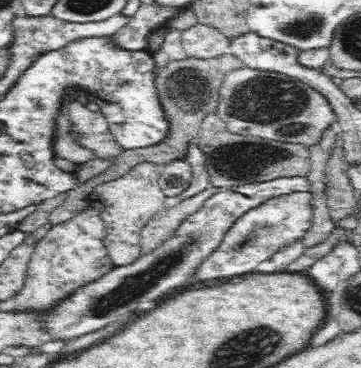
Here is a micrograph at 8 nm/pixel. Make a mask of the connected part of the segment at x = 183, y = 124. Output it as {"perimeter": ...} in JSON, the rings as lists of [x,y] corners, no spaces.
{"perimeter":[[[232,53],[222,55],[214,59],[184,58],[182,60],[169,61],[166,67],[157,72],[155,84],[159,99],[163,104],[163,111],[171,123],[171,132],[164,142],[158,145],[124,150],[116,159],[114,164],[104,172],[93,176],[78,187],[66,191],[67,197],[64,202],[56,207],[48,219],[49,222],[59,224],[81,213],[82,210],[89,206],[88,198],[91,191],[100,184],[118,179],[118,177],[128,173],[132,167],[140,163],[156,163],[162,167],[172,160],[182,160],[185,157],[187,143],[190,138],[197,137],[197,131],[201,127],[202,117],[206,117],[210,112],[214,112],[217,107],[217,88],[220,87],[221,81],[229,71],[233,69],[244,68],[243,60]]]}

